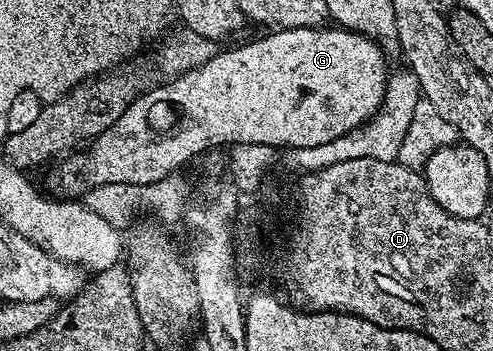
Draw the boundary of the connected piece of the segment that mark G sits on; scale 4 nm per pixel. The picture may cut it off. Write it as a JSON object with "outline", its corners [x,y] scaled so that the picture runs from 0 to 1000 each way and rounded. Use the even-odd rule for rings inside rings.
{"outline":[[[684,71],[556,83],[533,111],[467,134],[460,145],[458,137],[444,142],[442,154],[414,174],[414,185],[329,231],[337,236],[306,259],[290,256],[268,299],[252,311],[252,333],[197,385],[176,416],[183,419],[176,430],[158,425],[136,439],[110,487],[116,553],[166,561],[203,527],[323,521],[369,481],[361,476],[373,473],[383,453],[432,419],[519,407],[558,425],[594,425],[682,402],[682,390],[728,370],[777,302],[787,234],[781,165],[775,137],[757,111],[730,88],[706,88]]]}

